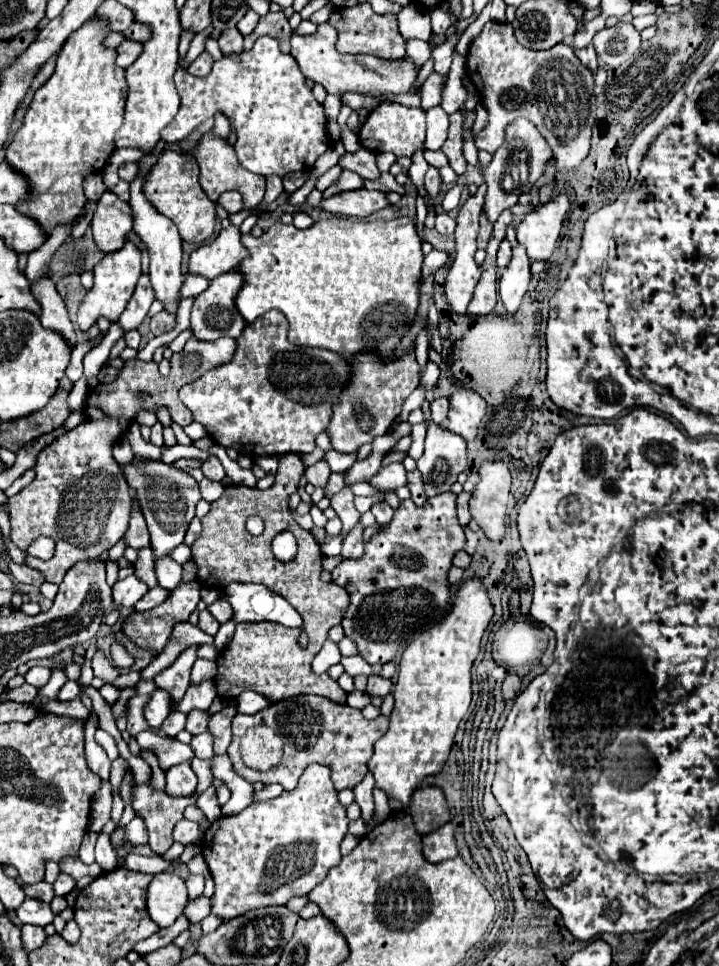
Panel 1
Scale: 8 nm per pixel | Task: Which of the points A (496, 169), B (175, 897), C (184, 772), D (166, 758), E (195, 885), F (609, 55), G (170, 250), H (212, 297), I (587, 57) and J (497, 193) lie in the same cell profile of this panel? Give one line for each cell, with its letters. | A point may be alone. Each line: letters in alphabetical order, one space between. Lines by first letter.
A J
B
C
D
E
F
G
H
I

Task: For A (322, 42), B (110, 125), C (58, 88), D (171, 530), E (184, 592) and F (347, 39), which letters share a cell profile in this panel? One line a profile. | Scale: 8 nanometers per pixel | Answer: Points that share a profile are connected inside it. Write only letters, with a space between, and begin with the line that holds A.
A
B C
D
E
F

